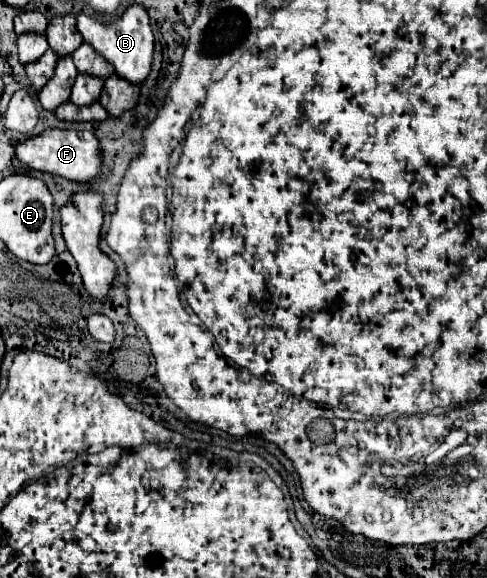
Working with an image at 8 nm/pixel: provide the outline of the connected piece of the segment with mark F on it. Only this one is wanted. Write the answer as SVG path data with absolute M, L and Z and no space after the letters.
M44 129L40 135L28 137L24 141L18 141L16 145L16 157L26 163L30 169L48 171L52 175L60 175L78 183L92 181L100 175L100 151L98 151L98 139L92 131L70 131L70 129Z

